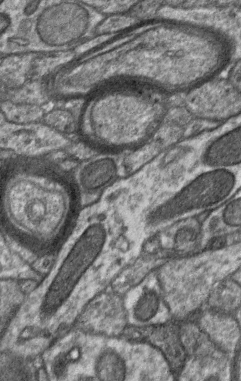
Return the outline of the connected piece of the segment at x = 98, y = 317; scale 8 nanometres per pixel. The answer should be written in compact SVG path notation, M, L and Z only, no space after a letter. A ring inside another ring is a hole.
M109 289L101 292L85 306L75 326L90 333L121 336L128 326L122 296Z

